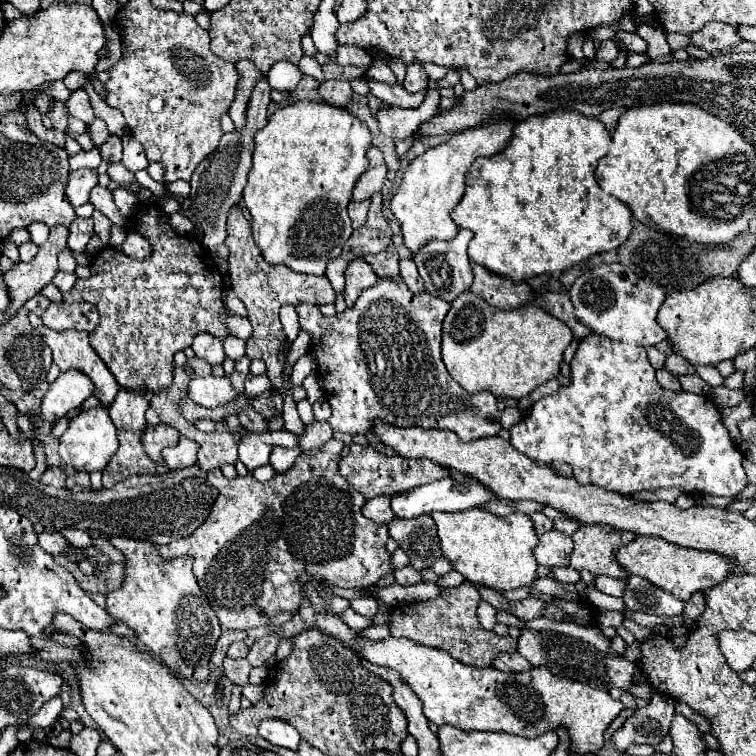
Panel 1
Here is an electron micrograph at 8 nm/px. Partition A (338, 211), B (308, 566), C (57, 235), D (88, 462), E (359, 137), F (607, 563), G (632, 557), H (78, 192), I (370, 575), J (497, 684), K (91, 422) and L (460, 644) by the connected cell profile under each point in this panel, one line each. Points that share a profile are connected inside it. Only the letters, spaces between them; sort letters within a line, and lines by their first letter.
A E
B I
C
D K
F
G
H
J
L

